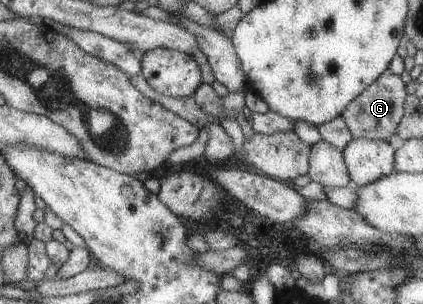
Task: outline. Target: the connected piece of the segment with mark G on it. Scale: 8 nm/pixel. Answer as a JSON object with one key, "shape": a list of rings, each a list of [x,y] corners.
{"shape":[[[384,72],[370,86],[367,86],[354,100],[351,100],[341,112],[345,125],[353,138],[380,139],[387,141],[394,134],[402,115],[407,95],[400,75]]]}

